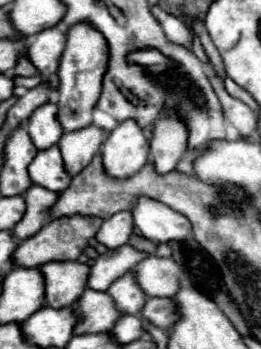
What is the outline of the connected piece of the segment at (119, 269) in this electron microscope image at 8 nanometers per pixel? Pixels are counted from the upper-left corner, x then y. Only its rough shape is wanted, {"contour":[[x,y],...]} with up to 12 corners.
{"contour":[[130,245],[106,251],[92,265],[86,287],[106,291],[148,255]]}

